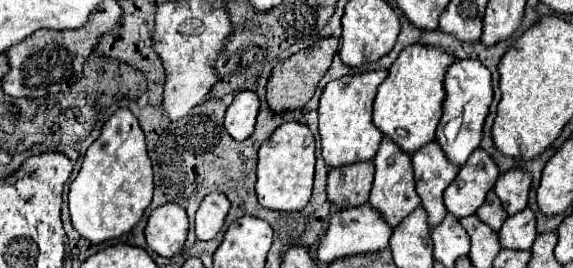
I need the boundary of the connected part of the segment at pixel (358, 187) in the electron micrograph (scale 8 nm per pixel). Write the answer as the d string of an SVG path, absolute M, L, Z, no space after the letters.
M358 161L352 165L334 167L328 171L328 199L344 209L344 207L358 207L368 203L370 187L374 179L374 163L372 161Z

